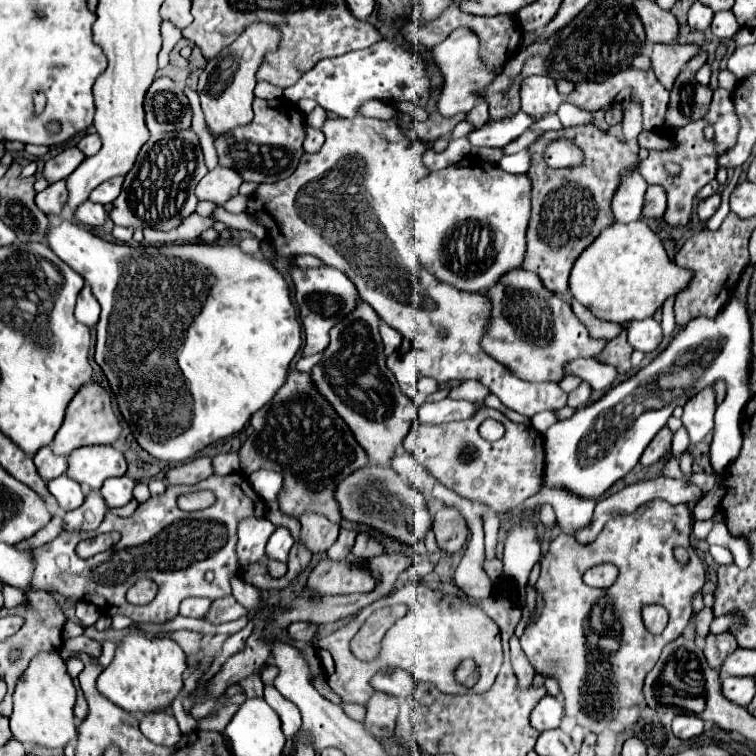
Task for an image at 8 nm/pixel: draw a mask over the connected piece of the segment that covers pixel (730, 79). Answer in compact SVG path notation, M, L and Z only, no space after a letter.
M721 70L717 80L719 80L719 86L725 90L733 90L737 86L737 76L733 76L729 70Z

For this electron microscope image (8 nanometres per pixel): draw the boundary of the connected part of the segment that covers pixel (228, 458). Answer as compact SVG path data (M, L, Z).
M231 452L229 454L217 454L213 458L213 468L215 468L215 474L219 474L219 476L239 472L239 456L231 454Z

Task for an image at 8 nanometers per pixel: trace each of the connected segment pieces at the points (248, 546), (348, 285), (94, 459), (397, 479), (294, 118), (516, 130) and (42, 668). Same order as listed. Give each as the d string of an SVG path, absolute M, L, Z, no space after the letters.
M245 518L239 524L239 542L237 542L237 554L241 566L247 566L251 562L259 562L265 556L265 544L269 536L275 532L275 524L267 518Z
M293 266L291 276L293 276L295 288L297 288L299 316L303 320L303 328L305 328L303 356L309 356L309 354L321 352L329 346L329 330L333 328L333 324L337 324L337 320L343 320L357 308L359 296L357 296L357 288L353 288L353 282L337 268L319 266L319 268L301 270L301 268Z
M83 446L69 456L67 476L91 490L99 490L111 476L123 476L125 456L113 446Z
M365 466L365 468L357 470L355 474L345 478L337 486L337 502L341 506L343 518L359 522L359 524L367 524L397 540L403 540L405 526L411 526L415 540L421 542L433 524L433 518L427 512L425 498L413 486L403 482L403 478L391 468Z
M261 100L253 102L255 118L245 128L237 128L231 136L219 136L215 140L215 148L219 154L219 166L233 168L243 176L245 182L277 182L291 176L303 156L303 140L305 140L305 116L291 102L291 114L287 110L285 100Z
M523 110L511 116L509 120L489 120L485 126L473 130L467 138L473 146L491 146L491 148L503 148L517 136L521 136L525 130L529 130L537 120L533 120Z
M43 652L33 658L25 674L19 678L13 694L11 732L23 744L37 744L45 748L65 748L77 738L75 716L75 686L67 672L65 660L57 652Z

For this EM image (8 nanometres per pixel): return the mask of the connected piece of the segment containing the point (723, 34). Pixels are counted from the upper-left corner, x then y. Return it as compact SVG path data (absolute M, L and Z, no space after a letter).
M731 10L715 12L713 22L711 22L711 32L713 32L719 40L731 40L737 30L739 30L739 24L737 24L737 20L735 20L735 16L733 16Z

